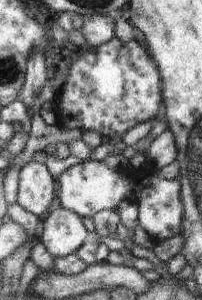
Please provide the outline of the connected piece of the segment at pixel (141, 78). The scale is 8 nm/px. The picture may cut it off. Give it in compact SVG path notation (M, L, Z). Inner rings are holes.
M114 36L99 46L92 46L76 62L69 62L64 71L65 84L52 101L57 125L62 129L80 129L96 132L105 142L120 143L122 135L136 125L160 118L163 113L162 86L156 64L152 56L137 40L122 42Z

